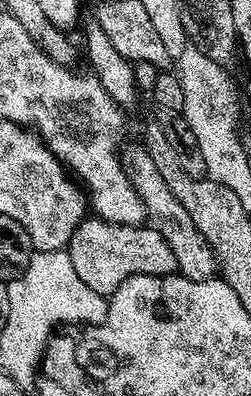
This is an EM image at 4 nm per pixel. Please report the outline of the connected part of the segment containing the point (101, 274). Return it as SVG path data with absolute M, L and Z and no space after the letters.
M85 218L73 230L71 241L66 249L69 258L73 258L73 270L97 294L110 297L112 292L125 282L125 278L137 274L153 274L154 276L170 276L176 271L173 250L169 250L169 242L157 234L149 226L137 224L111 224L108 220Z

